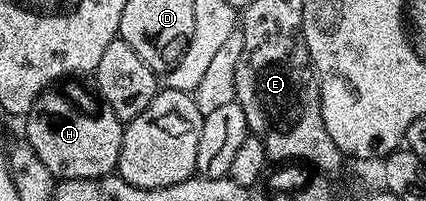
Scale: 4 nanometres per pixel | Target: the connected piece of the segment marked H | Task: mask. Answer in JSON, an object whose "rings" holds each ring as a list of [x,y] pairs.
{"rings":[[[60,81],[47,88],[36,99],[31,110],[25,116],[27,122],[27,135],[25,141],[45,161],[45,169],[55,175],[56,180],[101,178],[110,175],[119,166],[121,145],[123,144],[124,120],[118,119],[109,109],[109,105],[100,101],[94,94],[91,95],[82,87],[79,81]]]}

